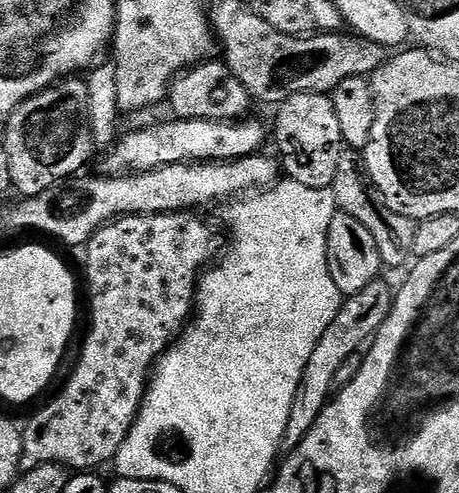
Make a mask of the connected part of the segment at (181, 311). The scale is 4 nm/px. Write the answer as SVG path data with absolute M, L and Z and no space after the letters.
M184 211L181 213L146 213L145 215L133 215L132 217L116 217L115 220L102 225L99 230L89 239L85 246L87 252L87 289L91 292L91 330L87 333L87 338L83 341L83 350L79 353L79 362L75 365L75 370L71 373L71 378L67 381L67 386L44 407L40 413L35 413L31 417L31 422L22 426L23 450L21 451L20 470L26 471L53 463L61 465L71 471L95 471L106 463L114 462L115 456L119 454L121 443L129 435L129 431L135 417L139 414L139 408L143 402L143 395L147 391L148 380L154 370L156 361L162 357L164 351L170 345L179 340L180 333L187 328L188 321L193 316L195 308L195 290L198 286L201 271L206 270L220 256L219 233L207 221L202 221L194 212Z

